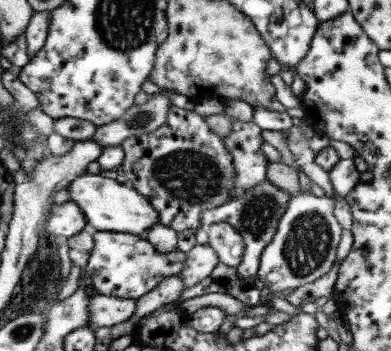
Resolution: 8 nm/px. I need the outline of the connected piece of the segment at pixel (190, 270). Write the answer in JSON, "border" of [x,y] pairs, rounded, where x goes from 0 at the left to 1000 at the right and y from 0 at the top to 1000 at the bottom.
{"border":[[[535,692],[499,698],[499,707],[478,721],[476,758],[460,781],[471,823],[494,821],[535,792],[560,744],[555,715]]]}

